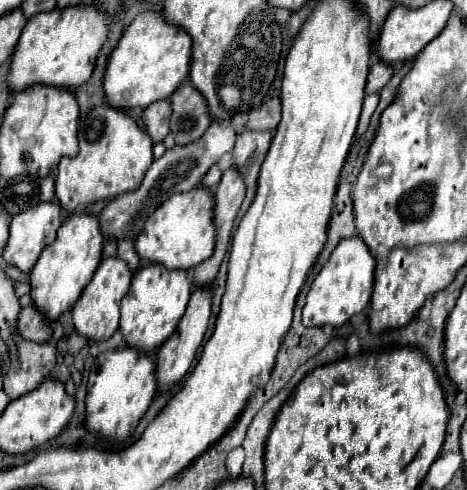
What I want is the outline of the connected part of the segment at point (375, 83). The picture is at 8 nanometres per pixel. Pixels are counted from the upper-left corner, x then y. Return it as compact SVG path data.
M376 63L370 69L368 75L368 85L366 85L366 93L378 93L382 91L382 87L390 81L392 77L392 67L388 63Z

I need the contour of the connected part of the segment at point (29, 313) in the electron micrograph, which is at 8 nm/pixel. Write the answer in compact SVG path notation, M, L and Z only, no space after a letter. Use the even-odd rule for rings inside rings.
M28 305L28 307L22 307L18 313L18 333L22 339L42 343L50 339L52 327L46 323L44 315L34 305Z

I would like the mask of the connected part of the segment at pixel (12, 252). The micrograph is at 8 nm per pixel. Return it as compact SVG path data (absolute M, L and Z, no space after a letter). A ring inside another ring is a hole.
M48 201L48 203L40 203L32 209L26 209L18 215L12 217L10 223L10 237L6 241L6 247L2 251L2 259L12 265L18 267L22 273L30 273L30 269L34 267L38 255L42 253L44 247L48 247L54 239L56 239L56 231L62 225L60 219L60 205L56 201Z

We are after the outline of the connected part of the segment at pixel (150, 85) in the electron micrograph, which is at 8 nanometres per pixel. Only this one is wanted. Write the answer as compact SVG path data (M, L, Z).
M138 13L124 29L104 73L104 93L114 109L146 109L150 103L168 99L190 71L190 35L164 21L160 13Z

